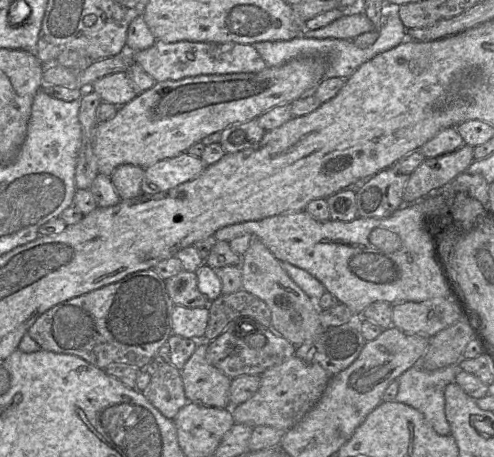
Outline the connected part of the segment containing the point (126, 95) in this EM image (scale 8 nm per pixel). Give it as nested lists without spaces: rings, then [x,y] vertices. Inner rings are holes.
[[[125,72],[113,73],[96,80],[91,90],[100,96],[102,102],[118,107],[127,104],[137,96]]]

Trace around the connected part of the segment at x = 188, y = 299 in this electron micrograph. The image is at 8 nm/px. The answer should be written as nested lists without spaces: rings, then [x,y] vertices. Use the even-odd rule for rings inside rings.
[[[182,270],[164,281],[167,293],[174,305],[186,308],[208,306],[210,301],[198,290],[195,272]]]

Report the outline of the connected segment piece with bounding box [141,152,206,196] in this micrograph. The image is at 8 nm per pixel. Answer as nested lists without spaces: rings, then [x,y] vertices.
[[[186,152],[173,158],[161,160],[144,170],[141,184],[143,195],[156,195],[168,191],[199,176],[206,165]]]

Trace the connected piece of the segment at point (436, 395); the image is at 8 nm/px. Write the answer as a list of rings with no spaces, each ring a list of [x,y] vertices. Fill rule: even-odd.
[[[458,364],[434,371],[414,365],[395,379],[399,383],[395,401],[421,412],[437,434],[450,435],[451,428],[445,415],[444,389],[454,382],[459,370]]]

